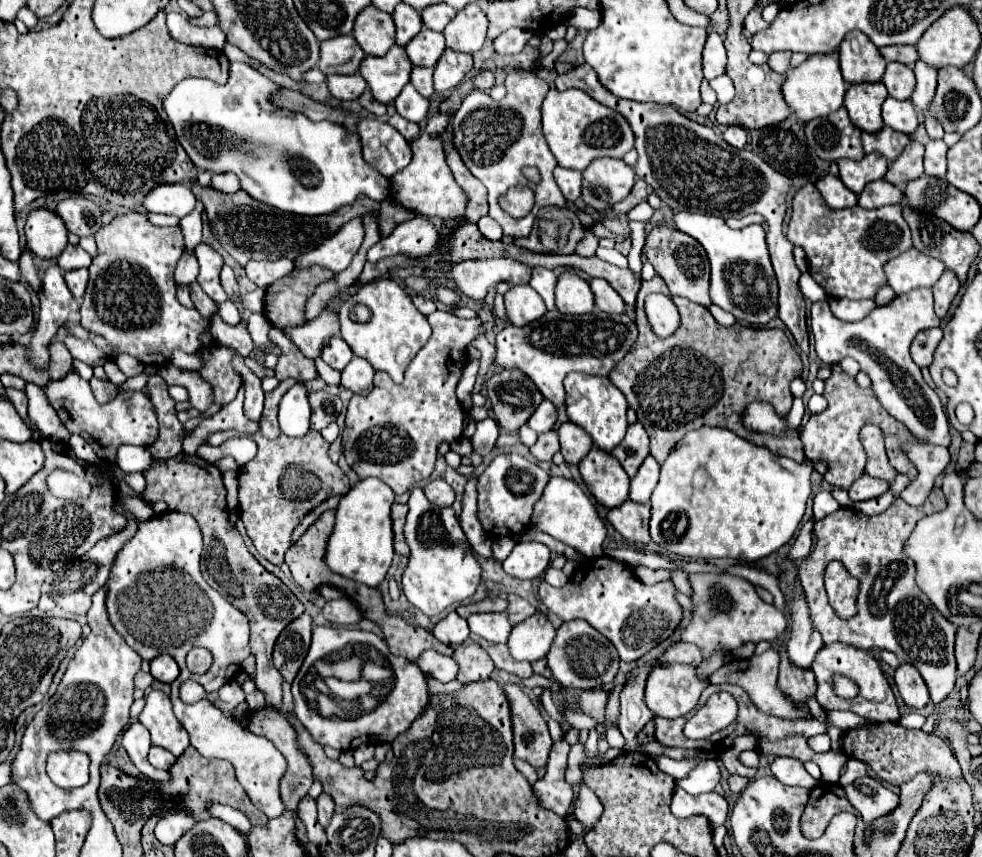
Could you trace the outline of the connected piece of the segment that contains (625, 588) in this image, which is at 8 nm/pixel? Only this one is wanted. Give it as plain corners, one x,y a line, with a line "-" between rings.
609,556
585,560
585,564
579,566
571,580
561,588
547,582
539,584
539,598
553,614
557,614
561,620
586,620
611,640
623,662
639,660
677,630
683,620
683,608
675,594
677,590
671,580
645,586
637,580
627,564
621,564

